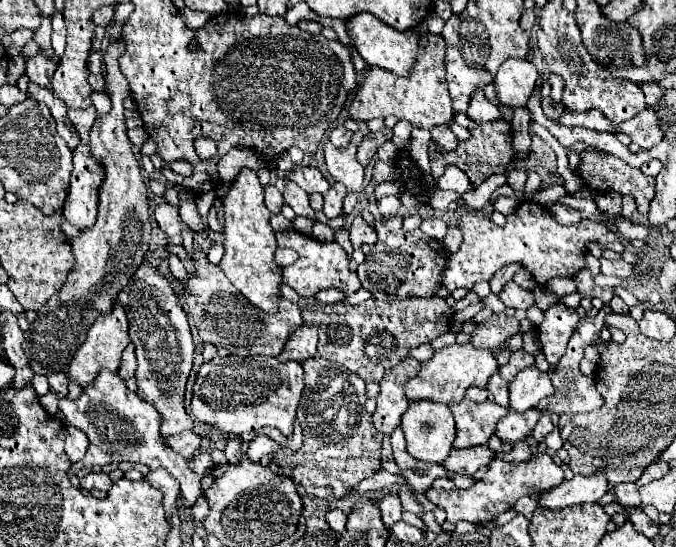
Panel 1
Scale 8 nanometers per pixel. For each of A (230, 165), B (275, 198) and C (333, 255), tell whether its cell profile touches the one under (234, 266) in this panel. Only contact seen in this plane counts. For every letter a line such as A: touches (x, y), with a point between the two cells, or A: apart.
A: touches (241, 169)
B: touches (264, 201)
C: touches (276, 240)

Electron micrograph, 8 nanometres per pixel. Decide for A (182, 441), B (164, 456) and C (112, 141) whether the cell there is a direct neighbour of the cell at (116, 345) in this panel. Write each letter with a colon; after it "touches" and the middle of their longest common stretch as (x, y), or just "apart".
A: apart
B: touches (98, 373)
C: touches (87, 332)

